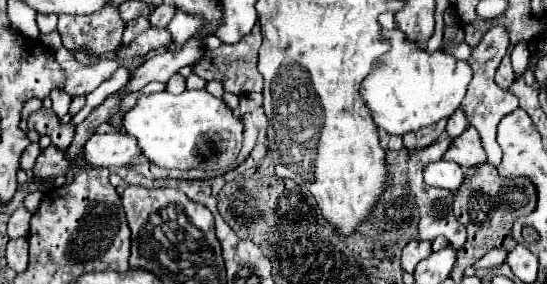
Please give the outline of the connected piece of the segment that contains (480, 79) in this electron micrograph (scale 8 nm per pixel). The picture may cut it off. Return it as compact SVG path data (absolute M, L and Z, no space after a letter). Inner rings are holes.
M492 27L492 29L482 37L480 45L474 47L474 51L472 51L470 59L468 59L470 67L474 69L474 79L470 81L468 91L466 91L466 97L464 97L464 101L462 101L462 107L464 107L466 115L468 115L468 123L478 129L478 133L480 133L480 137L482 137L484 151L486 151L486 155L488 155L488 163L494 165L494 167L498 167L498 163L500 163L500 159L502 159L500 145L496 143L496 127L498 127L502 115L508 115L510 111L516 111L516 109L518 109L518 99L516 99L512 93L500 89L500 87L494 83L494 73L496 73L502 57L506 55L508 47L510 47L510 39L508 39L508 33L506 33L504 27Z

